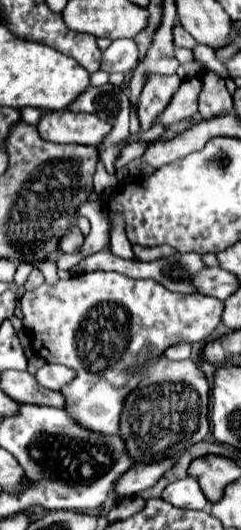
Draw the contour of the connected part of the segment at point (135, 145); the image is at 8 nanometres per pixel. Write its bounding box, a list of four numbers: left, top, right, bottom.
[117,141,147,169]

